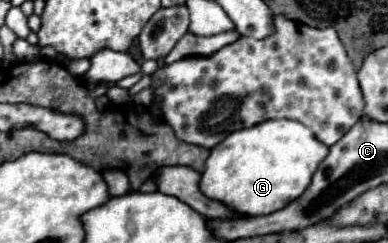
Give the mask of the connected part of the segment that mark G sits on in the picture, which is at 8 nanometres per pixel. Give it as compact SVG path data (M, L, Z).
M266 120L250 128L242 128L232 132L228 138L222 140L222 144L216 144L210 150L210 156L206 160L206 168L200 176L200 192L216 200L224 206L228 206L232 212L242 216L264 216L272 214L292 200L296 200L310 184L312 174L316 172L318 164L328 156L330 148L316 140L310 128L296 120Z

